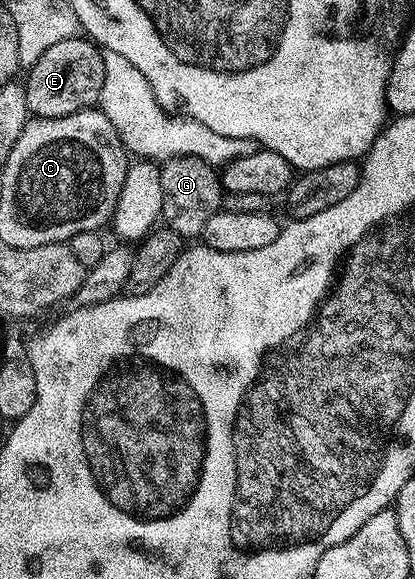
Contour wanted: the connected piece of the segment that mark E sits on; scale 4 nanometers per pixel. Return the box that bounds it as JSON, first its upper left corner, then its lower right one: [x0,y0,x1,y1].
[24,37,104,118]

